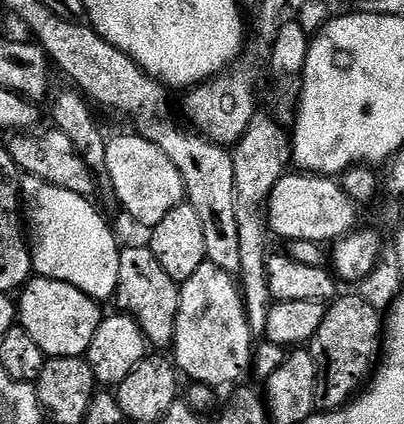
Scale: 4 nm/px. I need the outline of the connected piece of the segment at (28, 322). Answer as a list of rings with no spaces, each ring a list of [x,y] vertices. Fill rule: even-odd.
[[[37,276],[30,279],[29,283],[20,289],[19,297],[19,324],[35,338],[39,350],[43,350],[46,357],[54,356],[79,356],[84,357],[85,352],[91,346],[91,338],[95,338],[95,330],[99,330],[99,322],[103,318],[98,301],[92,300],[83,290],[71,286],[67,282],[59,282],[51,276]]]

